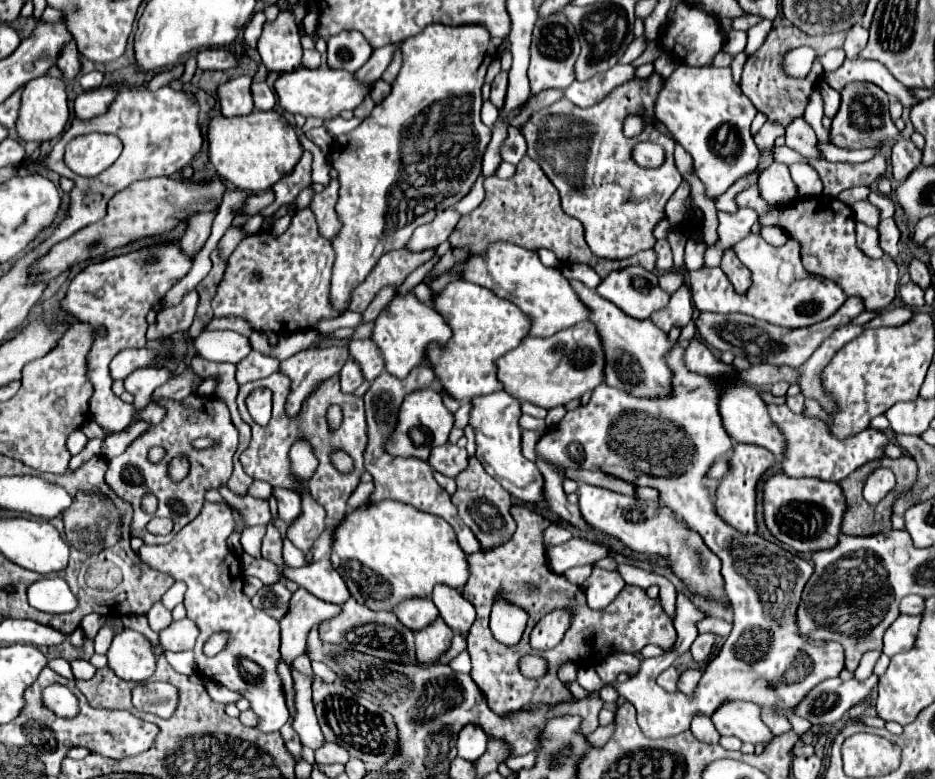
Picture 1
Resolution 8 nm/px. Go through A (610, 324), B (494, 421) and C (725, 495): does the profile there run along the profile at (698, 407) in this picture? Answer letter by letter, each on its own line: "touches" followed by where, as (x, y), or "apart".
A: touches (648, 398)
B: touches (543, 480)
C: touches (727, 522)

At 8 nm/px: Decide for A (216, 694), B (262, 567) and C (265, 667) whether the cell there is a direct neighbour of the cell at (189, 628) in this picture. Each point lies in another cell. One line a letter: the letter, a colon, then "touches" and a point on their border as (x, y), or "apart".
A: apart
B: apart
C: touches (197, 628)

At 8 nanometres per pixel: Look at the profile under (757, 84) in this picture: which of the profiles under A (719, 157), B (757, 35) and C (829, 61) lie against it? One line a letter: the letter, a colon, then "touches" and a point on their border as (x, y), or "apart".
A: touches (746, 96)
B: touches (763, 43)
C: touches (824, 54)

